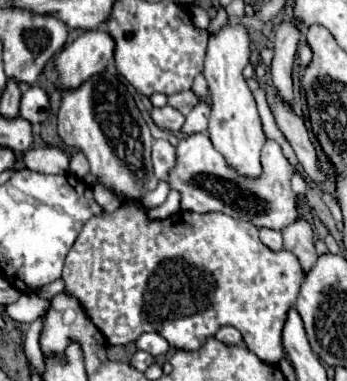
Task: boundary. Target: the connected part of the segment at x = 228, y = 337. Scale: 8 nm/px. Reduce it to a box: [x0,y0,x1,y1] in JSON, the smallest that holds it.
[215,326,241,344]

